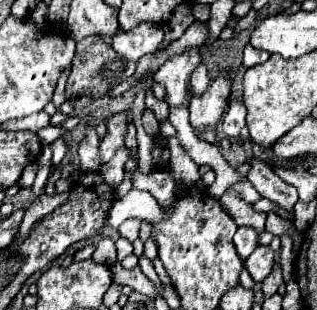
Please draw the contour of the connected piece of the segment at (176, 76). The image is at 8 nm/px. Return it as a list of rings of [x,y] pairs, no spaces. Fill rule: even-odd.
[[[190,49],[190,51],[184,51],[182,55],[172,57],[158,69],[158,73],[154,73],[154,81],[166,89],[164,101],[170,107],[190,105],[192,93],[188,89],[188,81],[198,65],[200,65],[198,49]]]

